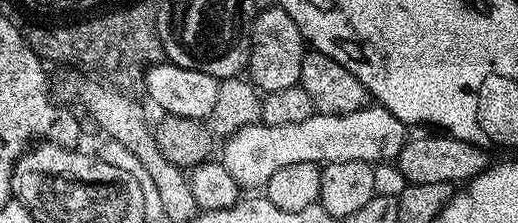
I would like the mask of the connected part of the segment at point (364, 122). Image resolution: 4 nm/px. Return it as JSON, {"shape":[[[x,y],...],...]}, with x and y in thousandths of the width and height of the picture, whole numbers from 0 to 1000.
{"shape":[[[728,466],[670,511],[616,511],[608,502],[581,556],[541,556],[539,565],[481,565],[434,623],[436,655],[425,717],[448,771],[448,807],[463,843],[475,834],[512,839],[514,812],[541,753],[589,726],[662,726],[695,717],[728,735],[759,731],[788,632],[784,552],[764,538],[749,484]]]}

